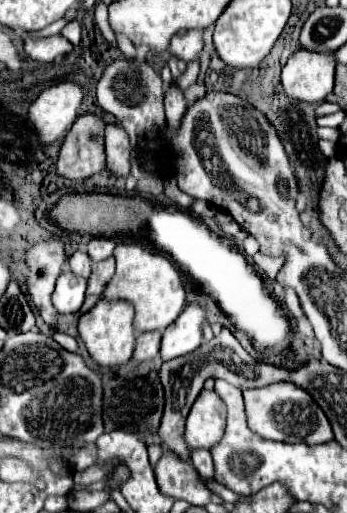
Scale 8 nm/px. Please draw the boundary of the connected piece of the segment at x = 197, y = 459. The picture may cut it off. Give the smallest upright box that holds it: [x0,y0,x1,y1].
[192,448,214,478]

